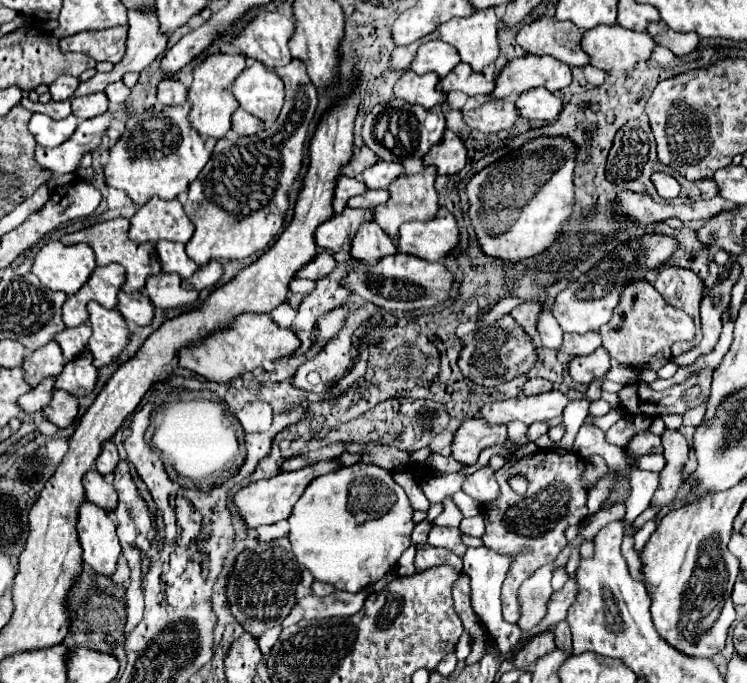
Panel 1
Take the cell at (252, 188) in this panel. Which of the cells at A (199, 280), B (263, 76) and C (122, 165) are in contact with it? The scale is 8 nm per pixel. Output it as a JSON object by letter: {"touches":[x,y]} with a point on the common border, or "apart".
{"A":{"touches":[210,261]},"B":{"touches":[284,95]},"C":{"touches":[199,172]}}

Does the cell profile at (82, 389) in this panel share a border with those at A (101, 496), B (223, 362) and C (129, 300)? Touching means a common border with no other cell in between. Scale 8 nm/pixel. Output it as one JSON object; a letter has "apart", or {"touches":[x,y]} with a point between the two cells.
{"A":"apart","B":"apart","C":"apart"}

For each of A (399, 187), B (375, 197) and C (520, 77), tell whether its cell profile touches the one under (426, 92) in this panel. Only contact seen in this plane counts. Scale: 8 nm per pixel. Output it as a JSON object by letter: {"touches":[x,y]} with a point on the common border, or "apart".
{"A":"apart","B":"apart","C":"apart"}

